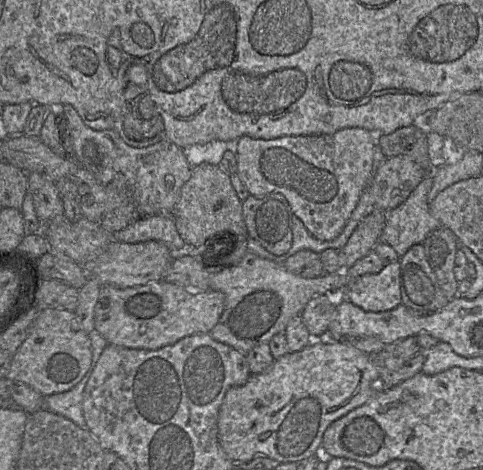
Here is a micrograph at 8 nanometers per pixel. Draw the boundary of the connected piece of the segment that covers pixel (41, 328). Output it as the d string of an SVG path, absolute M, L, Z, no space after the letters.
M43 307L30 334L12 355L6 378L48 396L75 386L89 369L91 361L90 338L80 326L74 311Z

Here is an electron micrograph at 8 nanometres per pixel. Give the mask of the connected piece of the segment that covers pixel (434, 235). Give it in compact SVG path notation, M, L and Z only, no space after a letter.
M439 226L422 242L427 262L449 300L457 296L458 282L454 276L458 240L446 227Z

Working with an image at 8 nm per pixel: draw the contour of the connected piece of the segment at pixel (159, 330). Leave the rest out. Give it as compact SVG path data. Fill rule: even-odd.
M163 279L126 288L102 285L94 307L94 329L108 344L157 350L193 334L209 333L224 306L225 296L220 291L195 291Z

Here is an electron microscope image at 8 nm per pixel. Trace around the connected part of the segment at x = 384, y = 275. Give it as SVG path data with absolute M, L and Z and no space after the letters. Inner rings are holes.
M400 263L385 264L375 274L364 274L351 280L344 298L364 311L382 312L401 304Z

